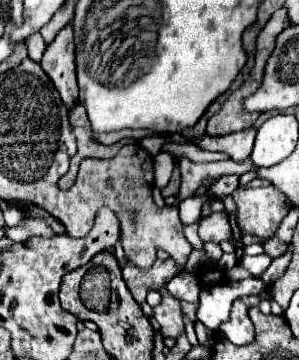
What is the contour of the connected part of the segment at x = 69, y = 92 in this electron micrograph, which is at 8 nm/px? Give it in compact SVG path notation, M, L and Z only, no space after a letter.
M68 22L54 38L54 42L46 48L42 58L42 68L54 82L56 90L60 92L62 102L72 108L78 100L78 84L76 84L76 70L74 70L74 28Z

